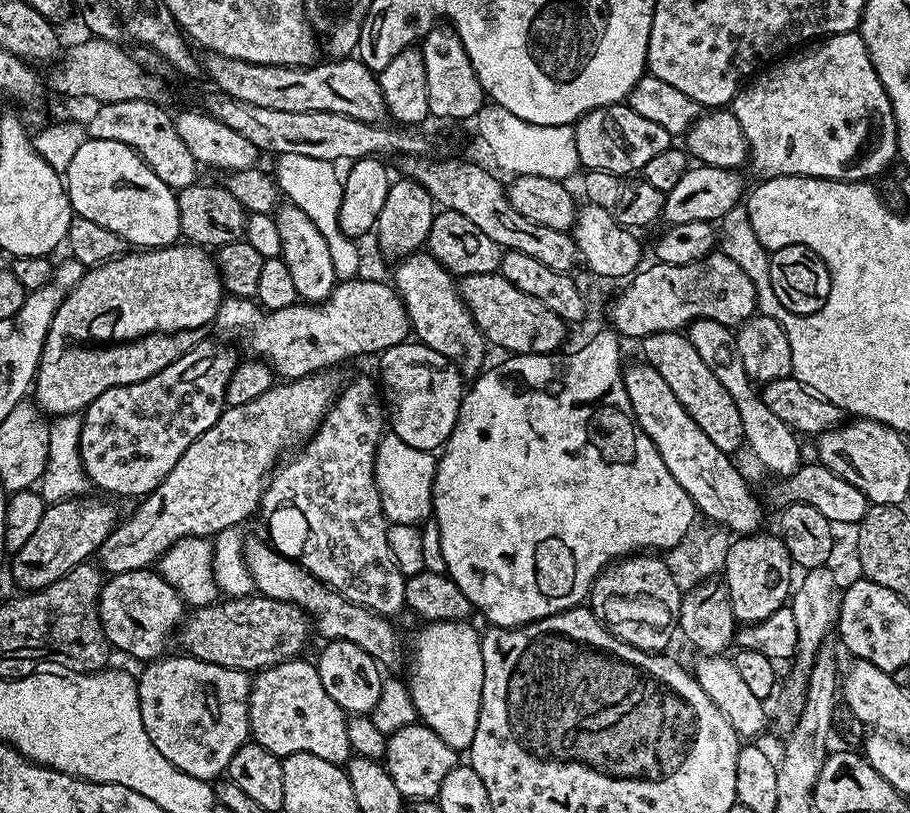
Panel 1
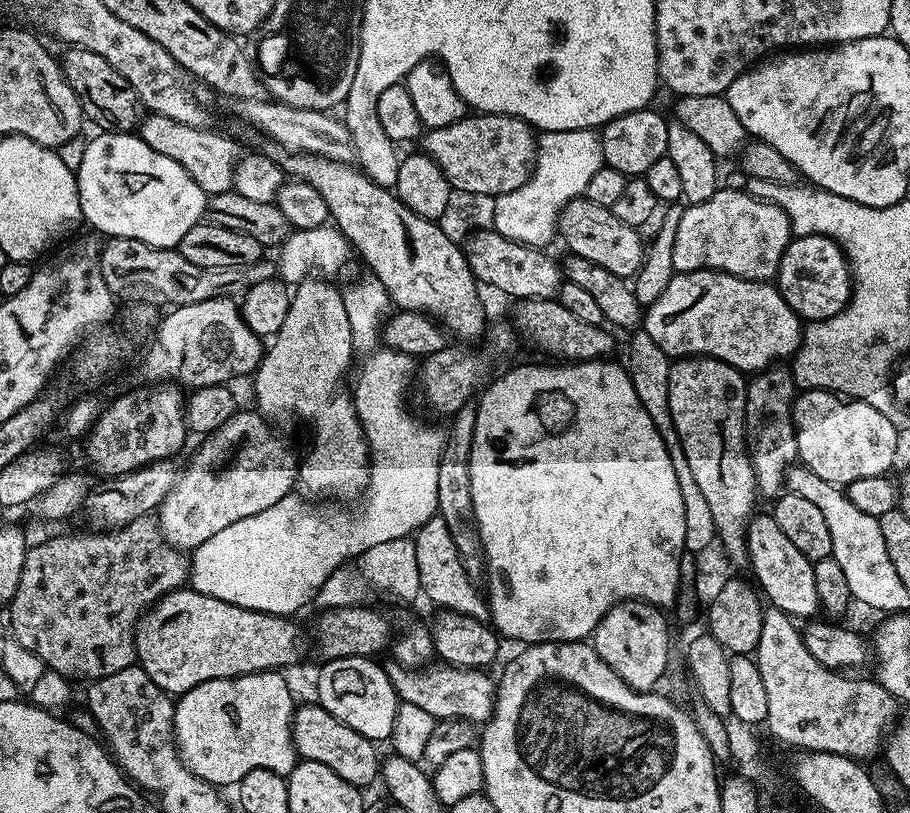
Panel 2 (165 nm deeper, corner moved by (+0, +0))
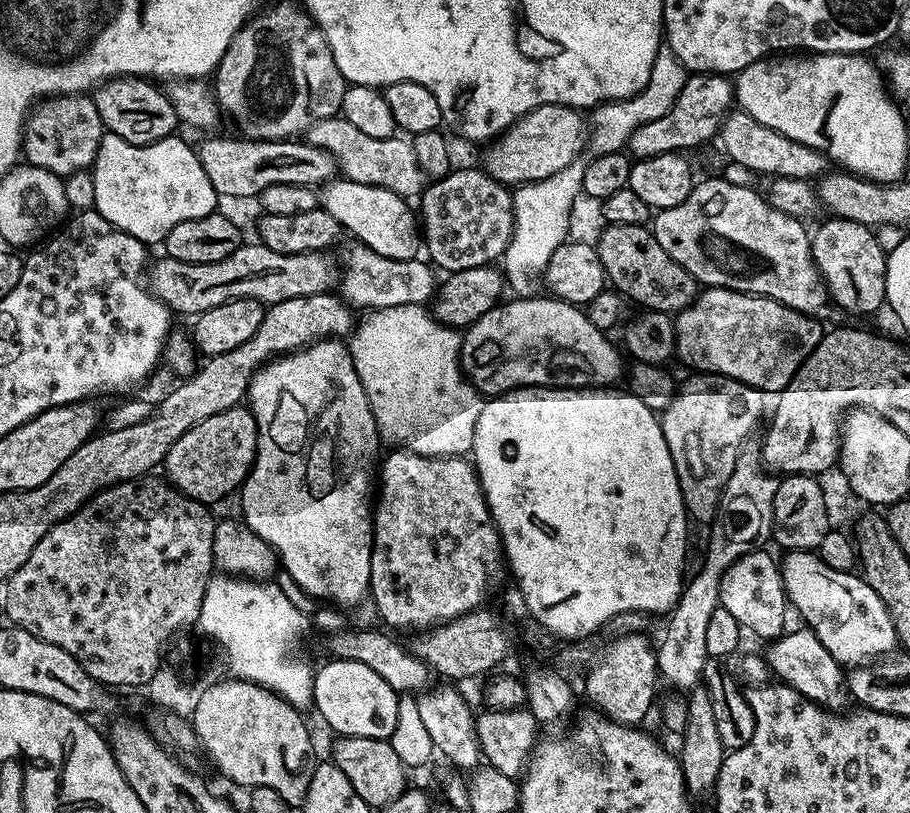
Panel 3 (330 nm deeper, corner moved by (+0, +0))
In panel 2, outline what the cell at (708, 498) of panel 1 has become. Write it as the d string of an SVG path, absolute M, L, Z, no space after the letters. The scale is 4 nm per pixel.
M771 514L753 515L748 521L747 538L750 572L756 575L755 583L763 599L771 607L780 608L793 618L815 617L822 605L814 582L813 561L808 560L806 554L802 554L802 550L798 550L798 546L786 538L786 534L782 534L782 529Z

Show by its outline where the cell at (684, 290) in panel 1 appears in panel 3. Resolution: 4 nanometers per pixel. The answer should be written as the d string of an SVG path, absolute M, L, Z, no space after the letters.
M705 287L691 306L680 311L675 321L678 360L689 364L697 373L729 376L765 394L778 394L788 385L825 333L815 316L807 316L765 296L752 296L729 288Z

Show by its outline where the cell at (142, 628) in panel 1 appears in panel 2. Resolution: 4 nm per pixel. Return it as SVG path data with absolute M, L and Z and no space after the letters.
M191 586L176 588L170 594L161 596L136 624L136 664L146 670L146 674L150 674L153 682L164 692L176 698L202 682L245 676L251 672L288 670L291 664L298 663L307 654L308 648L310 652L309 633L307 636L303 626L294 621L292 616L255 612L219 601L218 598L196 592Z

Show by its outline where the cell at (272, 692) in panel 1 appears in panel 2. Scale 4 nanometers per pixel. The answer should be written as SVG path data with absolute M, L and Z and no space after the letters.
M319 702L304 704L295 709L292 718L292 741L296 747L296 755L300 760L322 762L322 766L330 766L338 778L346 778L355 788L367 789L367 784L377 783L380 776L381 757L376 757L377 745L358 734L350 726L346 726L334 714L325 710Z

